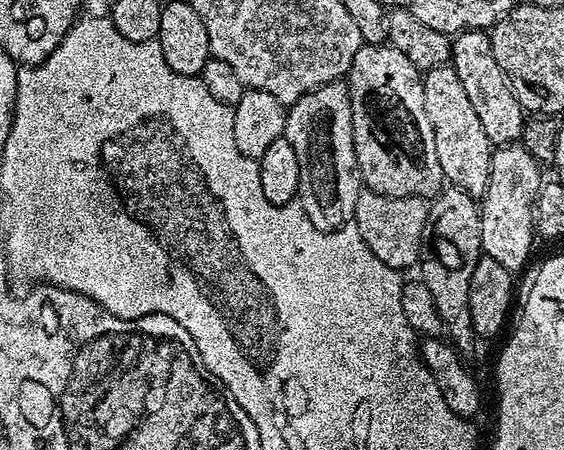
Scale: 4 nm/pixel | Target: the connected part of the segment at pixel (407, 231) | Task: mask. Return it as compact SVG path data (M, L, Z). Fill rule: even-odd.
M364 188L358 196L354 224L362 240L366 240L366 248L370 248L382 264L404 272L407 266L415 267L421 261L426 246L428 207L429 203L418 196L386 196Z

